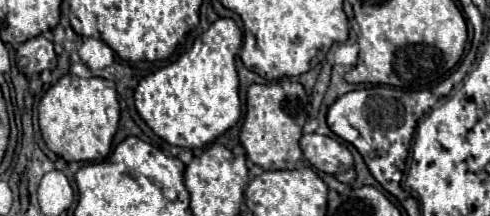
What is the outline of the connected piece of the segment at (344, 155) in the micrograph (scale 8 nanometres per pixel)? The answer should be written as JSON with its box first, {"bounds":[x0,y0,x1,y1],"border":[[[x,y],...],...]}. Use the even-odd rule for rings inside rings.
{"bounds":[301,134,353,174],"border":[[[305,134],[301,138],[301,150],[303,156],[319,170],[325,174],[341,174],[347,172],[353,166],[353,156],[349,152],[349,148],[329,136],[321,136],[321,134]]]}

